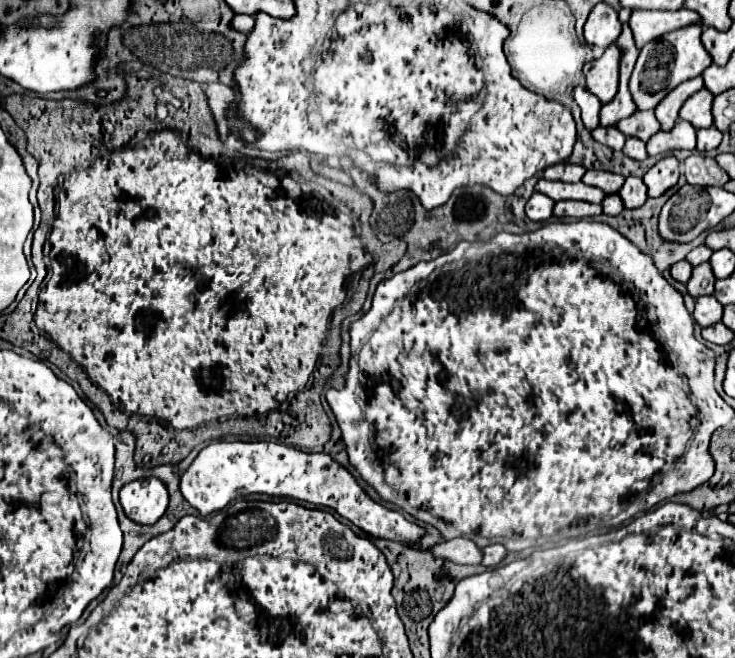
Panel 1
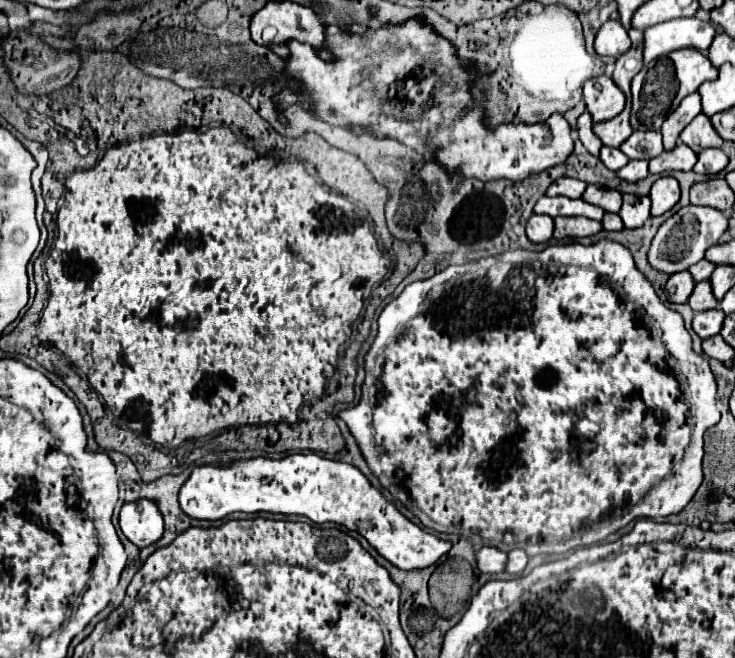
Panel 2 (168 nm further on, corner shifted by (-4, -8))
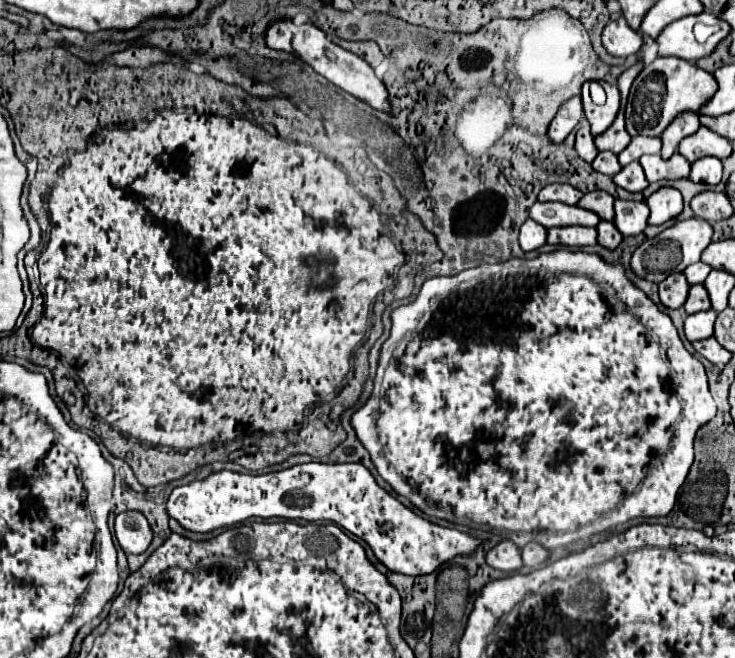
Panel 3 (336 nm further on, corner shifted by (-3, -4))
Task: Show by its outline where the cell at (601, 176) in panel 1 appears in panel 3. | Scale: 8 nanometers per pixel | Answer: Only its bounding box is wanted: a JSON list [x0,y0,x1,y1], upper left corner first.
[578,191,614,221]

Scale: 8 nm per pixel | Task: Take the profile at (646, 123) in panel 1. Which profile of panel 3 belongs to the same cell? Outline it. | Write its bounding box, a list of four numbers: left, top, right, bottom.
[618,135,662,165]

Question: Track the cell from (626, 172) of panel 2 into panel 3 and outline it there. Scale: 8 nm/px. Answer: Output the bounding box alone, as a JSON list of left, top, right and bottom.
[614,161,648,193]

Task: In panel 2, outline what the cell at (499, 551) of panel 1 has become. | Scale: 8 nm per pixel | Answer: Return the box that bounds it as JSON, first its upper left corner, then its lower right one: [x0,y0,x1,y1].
[507,549,529,573]

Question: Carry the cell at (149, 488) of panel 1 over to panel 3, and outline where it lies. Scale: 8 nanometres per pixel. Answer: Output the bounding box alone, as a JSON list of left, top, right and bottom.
[116,511,152,555]

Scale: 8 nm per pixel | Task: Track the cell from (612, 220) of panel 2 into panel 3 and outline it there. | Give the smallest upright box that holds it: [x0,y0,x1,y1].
[596,221,622,249]

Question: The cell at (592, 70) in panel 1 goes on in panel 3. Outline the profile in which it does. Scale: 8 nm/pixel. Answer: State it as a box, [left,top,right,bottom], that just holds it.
[582,81,620,135]

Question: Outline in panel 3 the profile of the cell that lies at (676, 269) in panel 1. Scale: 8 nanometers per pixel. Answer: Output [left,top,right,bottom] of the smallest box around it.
[660,273,690,309]

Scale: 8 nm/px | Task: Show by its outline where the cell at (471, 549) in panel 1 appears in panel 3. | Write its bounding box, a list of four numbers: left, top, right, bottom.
[486,539,522,571]

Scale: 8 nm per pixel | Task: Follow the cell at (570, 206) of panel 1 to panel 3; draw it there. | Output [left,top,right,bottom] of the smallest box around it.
[548,227,596,247]

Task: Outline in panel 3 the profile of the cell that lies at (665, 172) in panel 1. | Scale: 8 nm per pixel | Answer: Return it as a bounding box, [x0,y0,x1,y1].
[646,187,682,225]

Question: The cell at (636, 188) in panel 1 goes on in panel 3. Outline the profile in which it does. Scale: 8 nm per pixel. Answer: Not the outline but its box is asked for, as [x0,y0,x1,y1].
[614,199,648,235]

